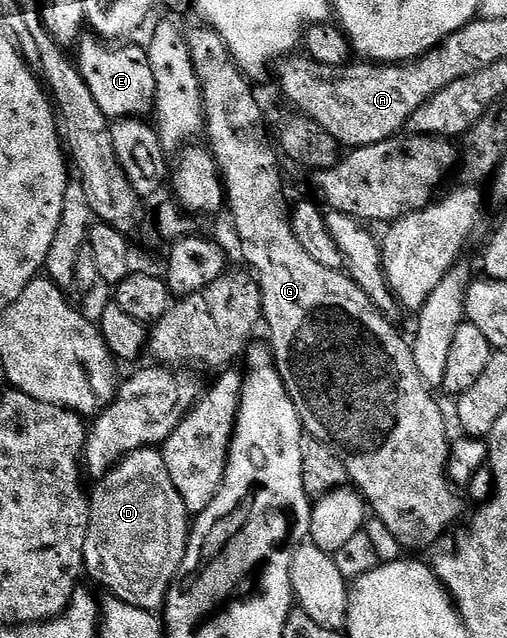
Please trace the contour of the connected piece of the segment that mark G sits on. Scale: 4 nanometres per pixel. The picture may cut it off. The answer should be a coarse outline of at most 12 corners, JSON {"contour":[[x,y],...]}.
{"contour":[[186,37],[305,433],[402,547],[465,515],[411,343],[302,250],[253,81]]}

